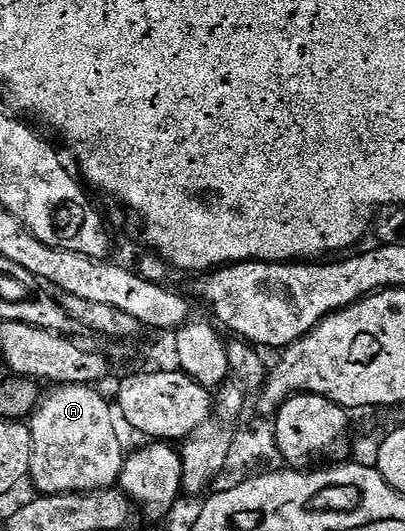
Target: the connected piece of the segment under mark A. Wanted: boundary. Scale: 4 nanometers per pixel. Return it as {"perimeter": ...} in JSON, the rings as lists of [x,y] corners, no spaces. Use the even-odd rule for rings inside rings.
{"perimeter":[[[58,385],[51,391],[54,392],[39,402],[34,414],[28,419],[32,437],[32,461],[28,479],[34,482],[35,492],[43,495],[82,495],[85,491],[103,491],[105,487],[115,486],[122,472],[124,450],[118,440],[118,431],[114,428],[115,412],[111,400],[109,403],[98,389],[90,385]]]}

